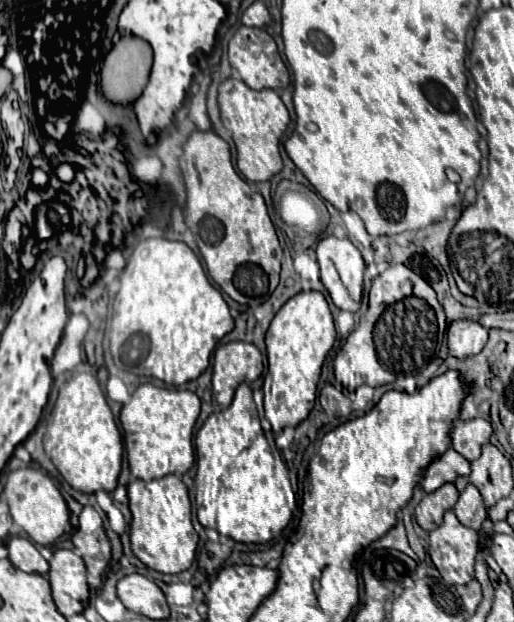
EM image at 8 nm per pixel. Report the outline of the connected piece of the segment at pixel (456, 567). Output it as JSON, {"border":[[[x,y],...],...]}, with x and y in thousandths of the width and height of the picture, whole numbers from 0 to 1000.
{"border":[[[874,820],[866,823],[866,836],[854,849],[835,855],[835,894],[862,926],[866,936],[874,939],[912,939],[912,932],[924,929],[924,891],[928,891],[928,855],[920,849],[901,846],[889,830]]]}

